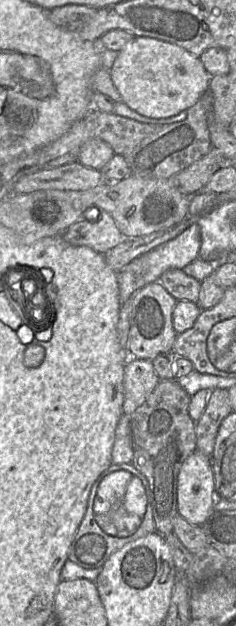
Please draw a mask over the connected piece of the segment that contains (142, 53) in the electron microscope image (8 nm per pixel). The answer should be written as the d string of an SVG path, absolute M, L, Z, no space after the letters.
M134 36L118 51L109 74L130 109L155 119L188 110L209 91L211 78L199 57L178 45L145 36Z

